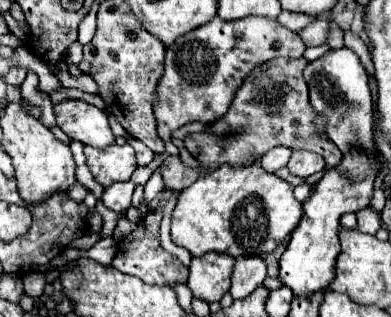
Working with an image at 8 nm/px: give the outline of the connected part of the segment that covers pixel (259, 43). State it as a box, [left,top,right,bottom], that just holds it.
[154,16,306,140]

